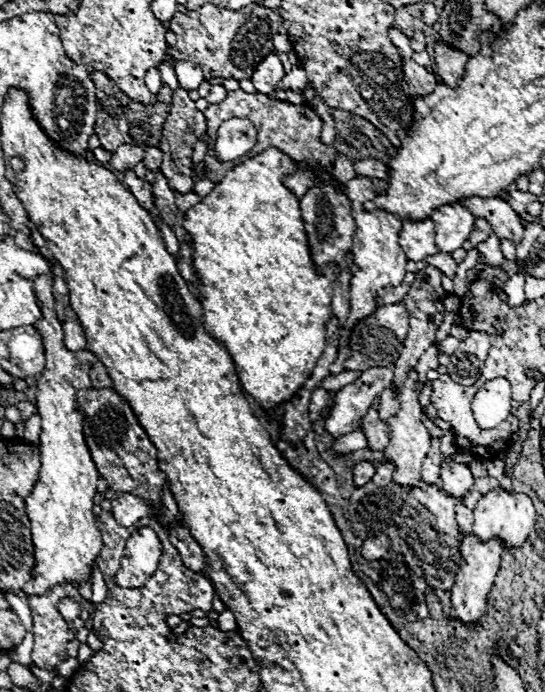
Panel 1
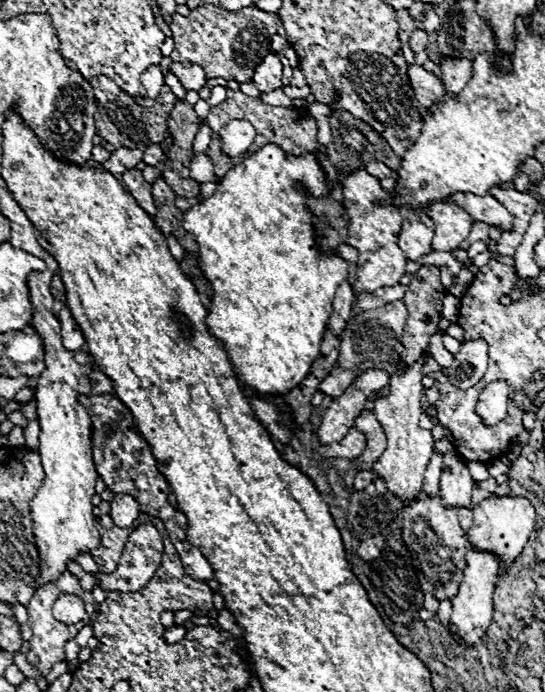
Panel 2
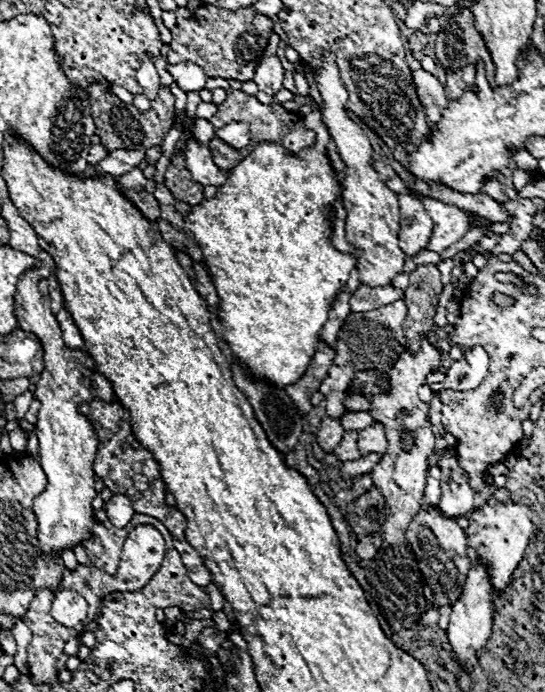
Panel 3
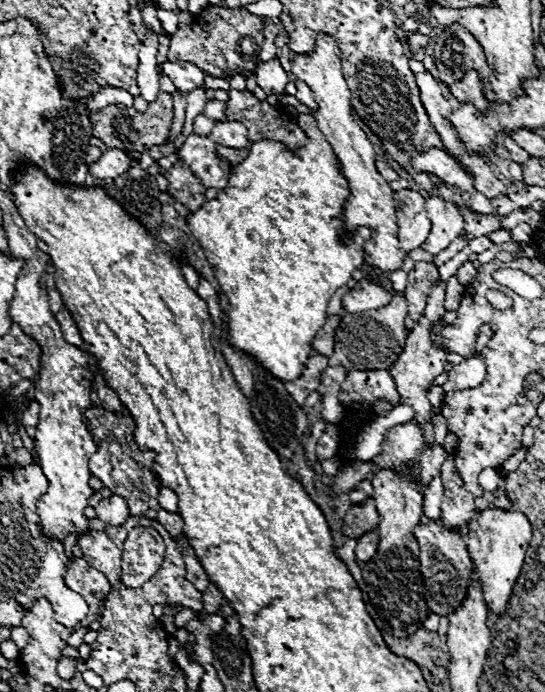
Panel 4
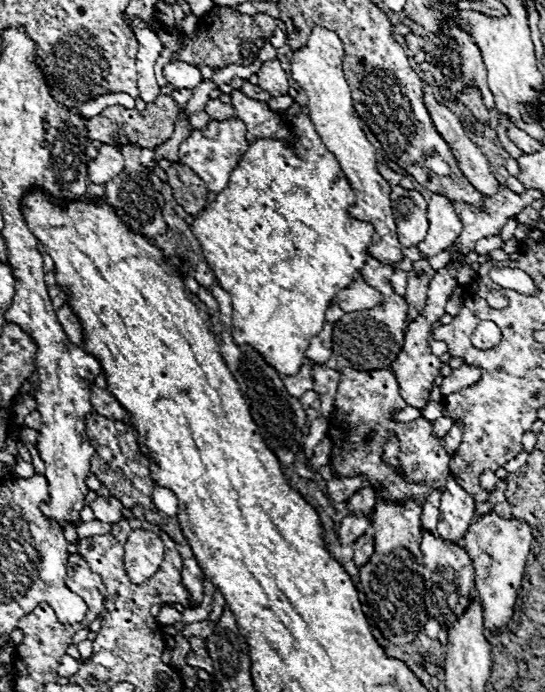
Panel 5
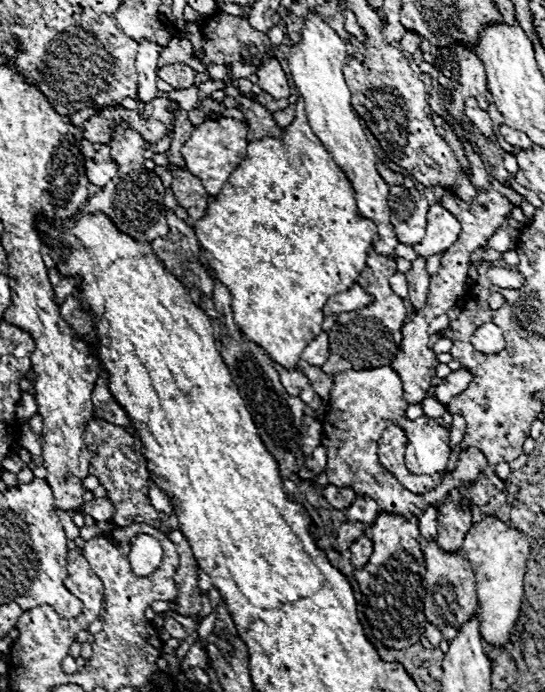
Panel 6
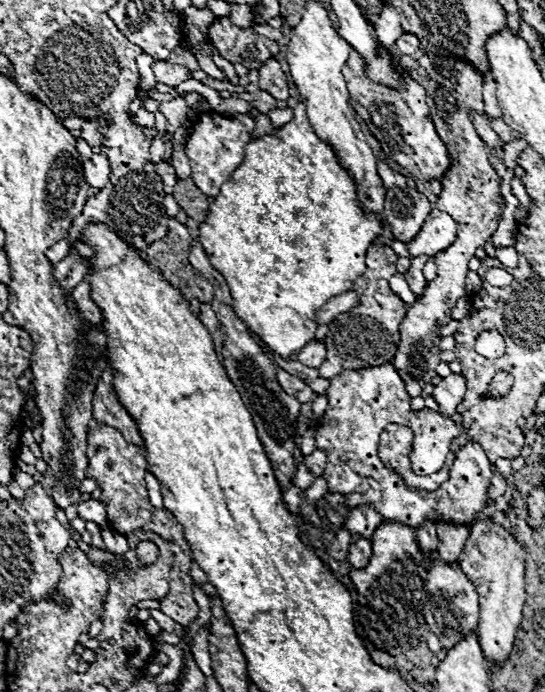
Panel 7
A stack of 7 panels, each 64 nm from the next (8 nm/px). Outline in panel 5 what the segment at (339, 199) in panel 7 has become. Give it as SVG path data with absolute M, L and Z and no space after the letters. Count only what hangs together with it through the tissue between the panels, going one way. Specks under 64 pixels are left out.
M300 112L296 114L296 118L291 121L292 131L297 133L298 141L296 144L284 144L280 140L272 140L272 138L260 138L256 142L250 144L246 156L238 162L238 168L230 174L230 180L228 180L228 188L224 188L214 202L206 204L206 208L194 216L190 228L192 228L192 234L198 238L202 250L204 250L204 256L206 256L206 262L210 264L210 268L214 268L214 274L216 274L216 280L218 284L230 292L230 298L232 298L232 338L236 344L250 344L252 348L258 348L258 352L262 352L262 356L266 358L266 362L276 370L280 372L280 376L294 376L294 372L298 372L298 368L304 364L304 352L310 344L310 338L314 338L322 326L324 326L324 312L330 304L330 300L336 296L336 292L344 290L350 286L350 282L354 280L356 272L362 270L362 266L366 264L364 258L368 254L368 246L370 246L370 240L372 240L372 234L374 234L374 228L370 224L364 224L360 220L354 220L350 218L348 214L348 206L354 204L354 192L346 180L346 176L342 174L340 166L338 166L338 160L332 156L332 152L328 148L324 148L324 142L320 140L318 132L314 130L314 124L312 120L308 118L308 114Z

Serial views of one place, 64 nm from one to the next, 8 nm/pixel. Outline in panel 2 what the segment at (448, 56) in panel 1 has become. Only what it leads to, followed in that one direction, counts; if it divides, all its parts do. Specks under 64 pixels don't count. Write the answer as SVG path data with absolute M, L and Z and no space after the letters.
M440 58L440 70L442 70L442 82L448 92L458 94L466 82L472 76L472 64L466 58Z

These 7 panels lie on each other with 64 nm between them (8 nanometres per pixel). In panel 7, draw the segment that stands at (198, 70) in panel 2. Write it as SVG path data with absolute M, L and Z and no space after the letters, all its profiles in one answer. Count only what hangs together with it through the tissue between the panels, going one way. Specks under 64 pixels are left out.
M154 62L152 66L154 74L156 74L156 80L158 82L164 82L168 86L178 86L182 84L184 80L190 78L190 70L180 66L180 64L170 64L170 62Z

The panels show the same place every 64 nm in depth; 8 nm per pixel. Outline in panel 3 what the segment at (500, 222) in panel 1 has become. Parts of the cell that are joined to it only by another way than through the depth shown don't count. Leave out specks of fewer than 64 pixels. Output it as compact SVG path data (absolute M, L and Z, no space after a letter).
M434 186L432 188L432 198L454 204L454 206L458 206L464 212L470 212L474 216L482 216L482 218L490 220L490 224L506 222L510 218L508 212L494 198L490 198L486 194L460 194L460 192L454 192L450 188Z

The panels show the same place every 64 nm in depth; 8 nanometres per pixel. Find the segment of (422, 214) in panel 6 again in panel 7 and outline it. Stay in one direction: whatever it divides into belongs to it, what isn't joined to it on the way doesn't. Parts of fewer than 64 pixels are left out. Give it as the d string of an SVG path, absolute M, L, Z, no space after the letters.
M404 186L404 188L390 188L386 192L384 216L392 226L392 234L402 242L410 242L418 236L430 210L432 204L416 188Z

